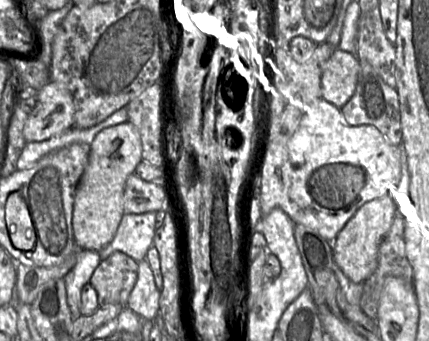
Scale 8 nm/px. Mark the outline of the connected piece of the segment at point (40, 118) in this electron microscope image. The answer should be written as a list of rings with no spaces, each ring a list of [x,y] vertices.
[[[49,80],[37,92],[37,104],[24,125],[27,143],[41,142],[74,127],[74,101],[69,90]]]

